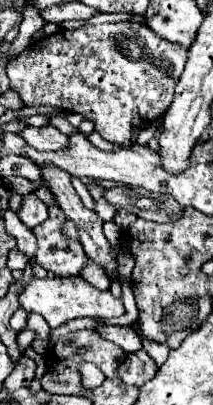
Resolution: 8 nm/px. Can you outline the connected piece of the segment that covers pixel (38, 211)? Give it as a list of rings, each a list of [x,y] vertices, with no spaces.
[[[28,194],[28,196],[24,196],[18,218],[24,222],[26,228],[34,230],[38,224],[42,224],[48,218],[48,208],[42,200],[38,200],[36,194]]]

